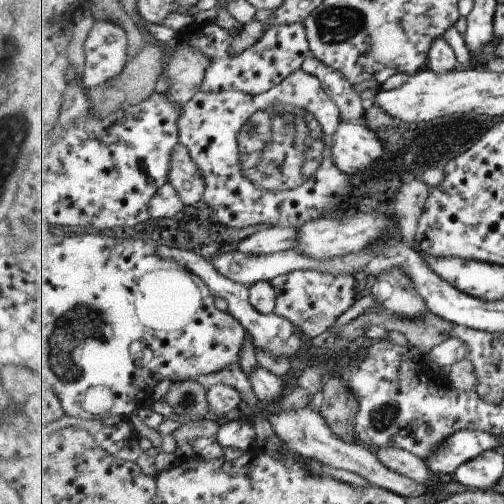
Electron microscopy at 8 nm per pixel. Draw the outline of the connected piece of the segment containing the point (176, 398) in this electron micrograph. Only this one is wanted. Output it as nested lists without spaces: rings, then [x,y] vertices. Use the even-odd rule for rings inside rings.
[[[192,379],[174,382],[165,400],[177,412],[180,410],[185,411],[191,418],[202,418],[203,416],[207,416],[207,412],[211,410],[208,390],[205,389],[205,386]]]

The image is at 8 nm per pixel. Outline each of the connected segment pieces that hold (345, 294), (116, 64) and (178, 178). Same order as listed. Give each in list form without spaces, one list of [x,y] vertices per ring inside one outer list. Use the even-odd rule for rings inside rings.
[[[299,270],[283,274],[271,281],[278,293],[276,314],[293,322],[311,340],[320,340],[338,324],[339,316],[343,316],[359,299],[357,280],[353,277],[317,270]]]
[[[107,19],[96,22],[88,33],[82,55],[79,78],[87,89],[115,79],[130,62],[125,28]]]
[[[182,143],[175,148],[174,159],[171,160],[170,184],[175,186],[185,205],[200,202],[207,190],[207,182],[200,167]]]

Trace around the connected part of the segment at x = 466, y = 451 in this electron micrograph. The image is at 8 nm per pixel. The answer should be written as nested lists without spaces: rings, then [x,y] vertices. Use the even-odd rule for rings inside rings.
[[[463,430],[447,439],[425,462],[435,474],[453,477],[459,468],[475,460],[483,452],[500,451],[501,442],[503,440],[489,430]]]

